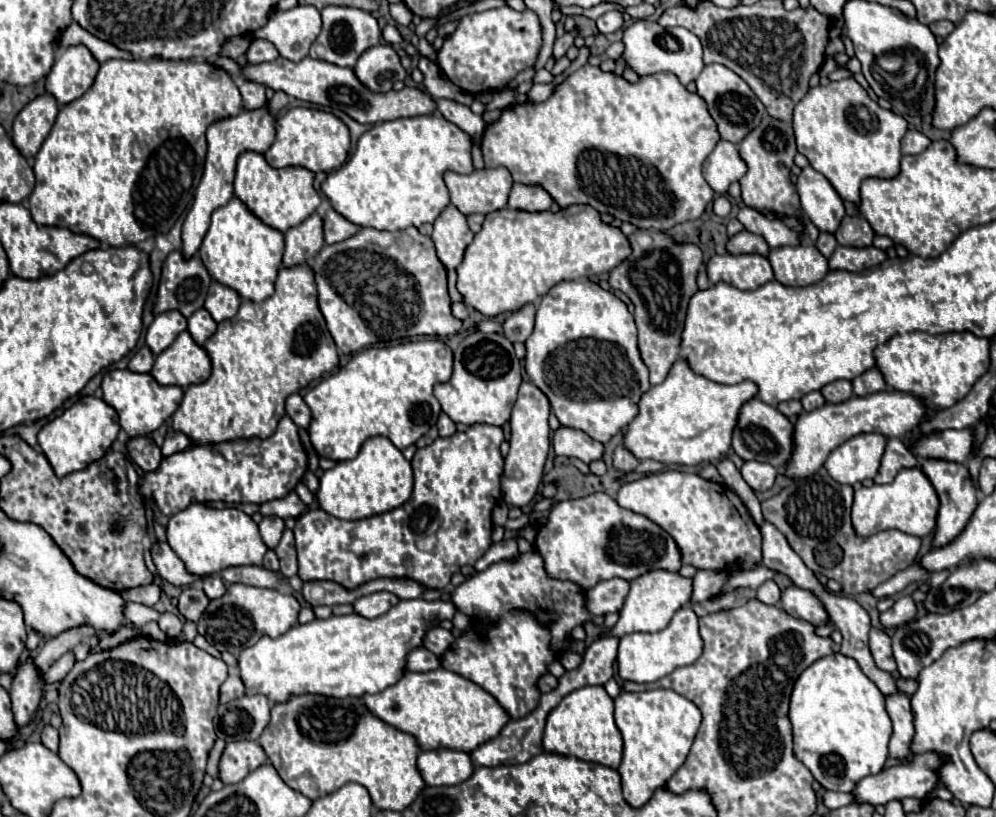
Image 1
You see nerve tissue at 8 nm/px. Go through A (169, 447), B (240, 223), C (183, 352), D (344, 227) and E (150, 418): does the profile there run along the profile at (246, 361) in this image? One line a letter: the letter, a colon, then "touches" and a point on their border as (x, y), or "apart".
A: touches (182, 433)
B: touches (276, 276)
C: touches (210, 372)
D: touches (322, 228)
E: touches (179, 404)

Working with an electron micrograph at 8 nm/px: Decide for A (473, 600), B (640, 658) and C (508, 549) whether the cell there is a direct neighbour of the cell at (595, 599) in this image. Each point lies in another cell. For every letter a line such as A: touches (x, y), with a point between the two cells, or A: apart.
A: touches (585, 605)
B: apart
C: apart

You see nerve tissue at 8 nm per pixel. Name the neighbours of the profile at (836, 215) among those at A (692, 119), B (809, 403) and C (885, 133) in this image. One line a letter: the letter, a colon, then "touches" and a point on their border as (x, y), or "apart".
A: apart
B: apart
C: touches (829, 182)

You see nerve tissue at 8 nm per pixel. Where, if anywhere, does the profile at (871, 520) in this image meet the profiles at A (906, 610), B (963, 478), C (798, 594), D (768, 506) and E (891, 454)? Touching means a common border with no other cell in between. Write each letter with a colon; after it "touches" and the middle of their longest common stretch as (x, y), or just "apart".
A: apart
B: touches (935, 492)
C: apart
D: touches (880, 530)
E: touches (896, 474)

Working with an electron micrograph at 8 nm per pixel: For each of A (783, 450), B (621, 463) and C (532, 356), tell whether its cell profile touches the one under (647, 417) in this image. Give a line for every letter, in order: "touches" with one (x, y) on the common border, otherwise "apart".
A: touches (737, 419)
B: touches (630, 452)
C: touches (638, 409)

